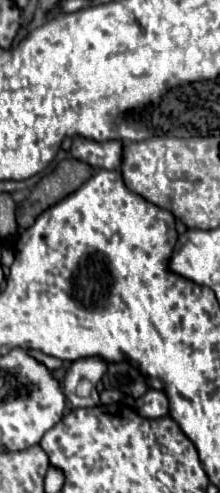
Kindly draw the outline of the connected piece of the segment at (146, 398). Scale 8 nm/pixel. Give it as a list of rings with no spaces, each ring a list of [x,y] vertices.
[[[147,390],[137,400],[137,412],[145,418],[161,418],[169,414],[169,400],[161,390]]]

